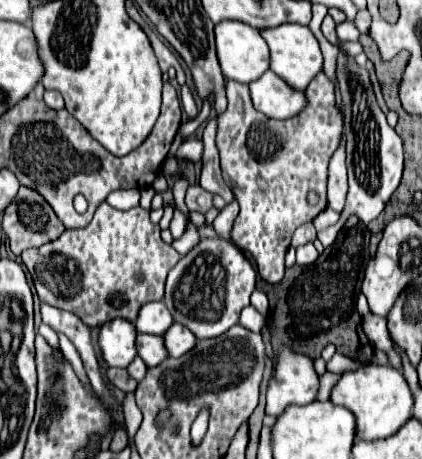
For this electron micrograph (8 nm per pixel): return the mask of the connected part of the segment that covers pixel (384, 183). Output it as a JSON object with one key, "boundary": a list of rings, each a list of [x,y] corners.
{"boundary":[[[343,50],[337,56],[337,84],[343,100],[343,116],[345,116],[345,138],[347,138],[347,172],[349,172],[349,192],[347,192],[347,204],[341,212],[341,220],[335,226],[325,228],[317,234],[321,244],[327,248],[335,242],[337,232],[343,228],[343,224],[349,220],[349,216],[359,216],[365,224],[375,220],[393,192],[399,186],[401,174],[403,174],[403,144],[397,132],[387,124],[387,118],[383,110],[377,104],[377,98],[373,94],[373,84],[369,78],[369,72],[355,62],[353,56],[347,56]]]}

